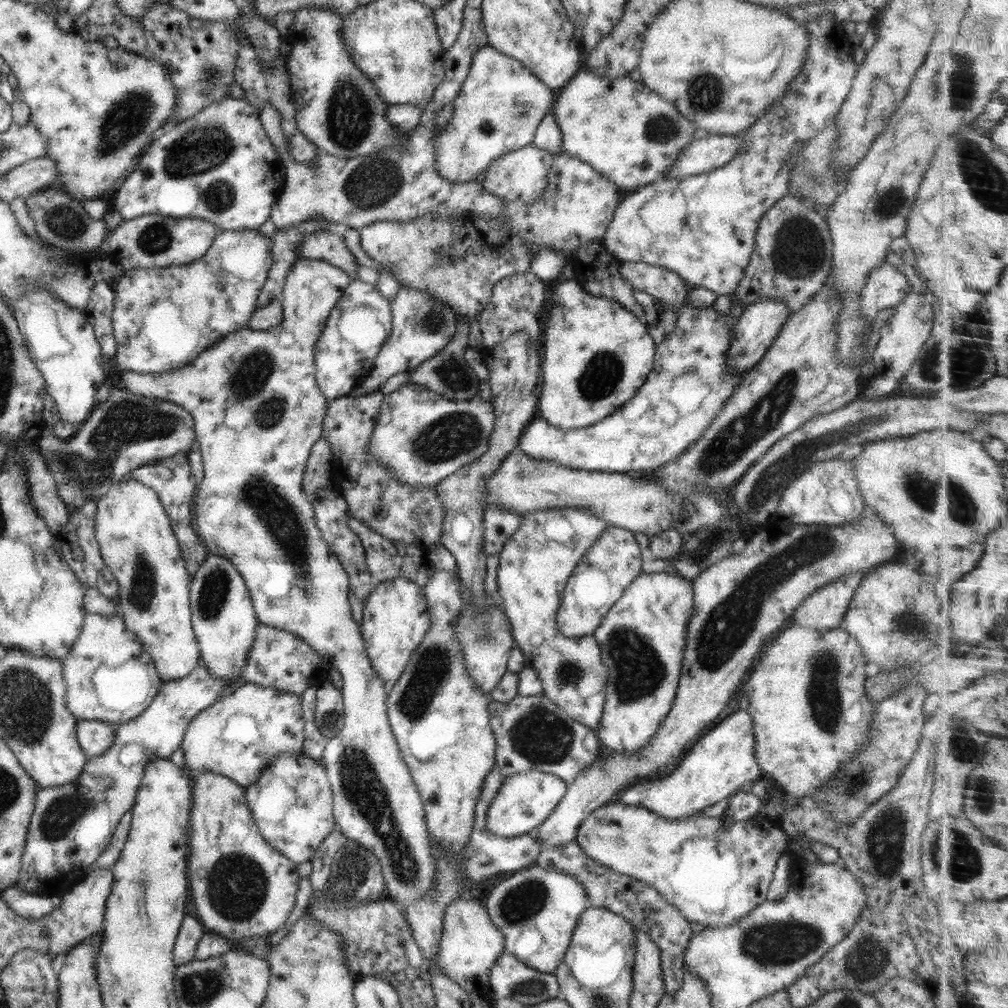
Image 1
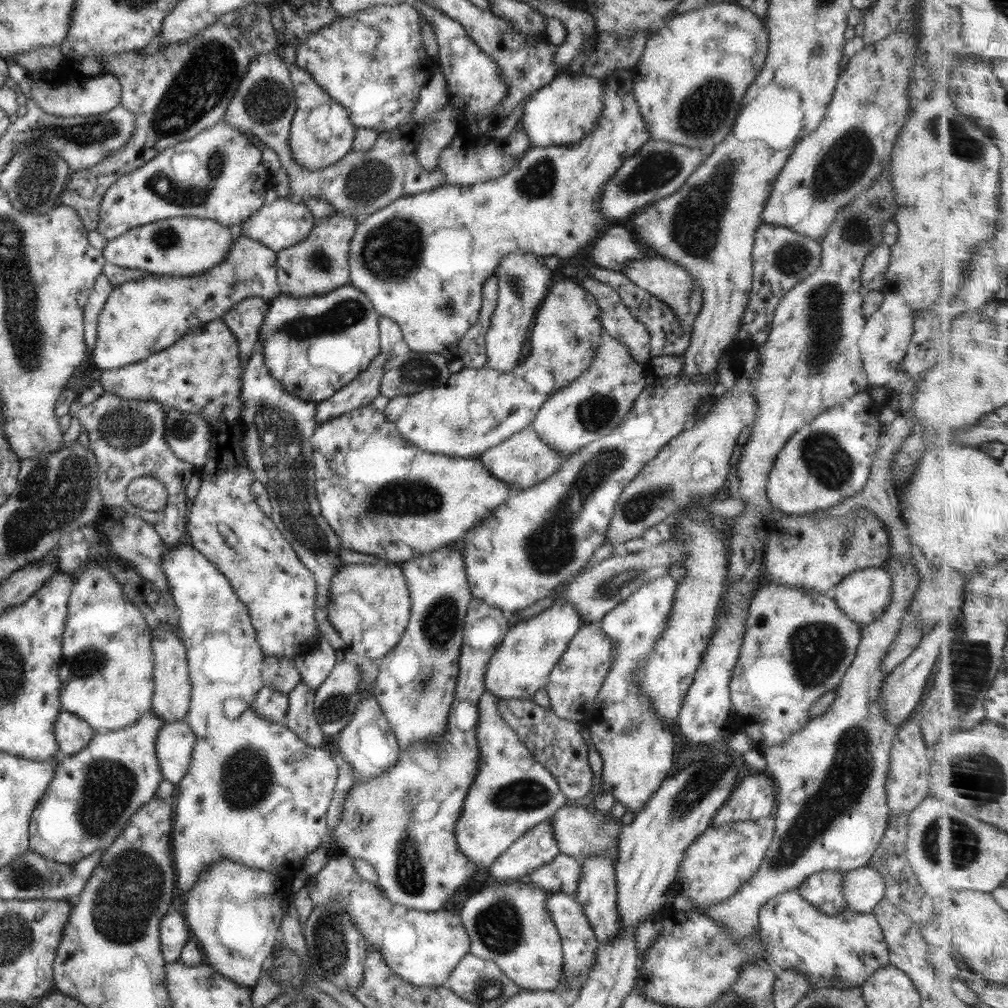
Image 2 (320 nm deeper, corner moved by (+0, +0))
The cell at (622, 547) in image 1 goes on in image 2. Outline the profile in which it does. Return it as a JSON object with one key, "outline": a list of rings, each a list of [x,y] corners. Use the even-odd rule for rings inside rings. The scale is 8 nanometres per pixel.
{"outline":[[[560,601],[528,620],[511,624],[502,644],[488,661],[483,676],[485,690],[502,700],[519,697],[520,700],[532,701],[532,696],[545,689],[552,669],[558,666],[560,657],[583,625],[581,620],[578,609]]]}

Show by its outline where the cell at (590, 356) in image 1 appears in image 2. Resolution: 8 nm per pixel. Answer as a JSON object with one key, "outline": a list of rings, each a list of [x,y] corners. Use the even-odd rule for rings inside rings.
{"outline":[[[602,330],[590,369],[549,396],[530,425],[542,442],[561,454],[573,455],[588,443],[611,433],[631,410],[644,387],[655,377],[649,362],[636,362],[623,342]]]}

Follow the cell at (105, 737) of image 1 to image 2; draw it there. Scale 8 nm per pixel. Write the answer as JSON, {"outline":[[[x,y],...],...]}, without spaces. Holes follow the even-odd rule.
{"outline":[[[60,711],[54,723],[54,734],[61,754],[71,755],[80,752],[96,734],[86,721],[70,712]]]}

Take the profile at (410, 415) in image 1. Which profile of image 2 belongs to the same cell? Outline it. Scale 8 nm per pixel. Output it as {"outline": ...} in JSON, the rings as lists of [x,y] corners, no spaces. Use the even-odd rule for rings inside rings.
{"outline":[[[571,278],[566,285],[558,284],[547,291],[531,326],[531,352],[514,370],[498,372],[487,367],[464,367],[448,377],[446,384],[442,386],[391,398],[383,413],[396,425],[400,434],[420,450],[464,459],[478,458],[487,448],[498,446],[529,426],[549,396],[556,394],[590,369],[603,330],[599,314],[600,307],[594,296],[580,286],[576,279]]]}

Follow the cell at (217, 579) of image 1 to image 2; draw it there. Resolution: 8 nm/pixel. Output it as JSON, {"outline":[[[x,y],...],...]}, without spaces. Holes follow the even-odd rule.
{"outline":[[[193,546],[165,550],[161,567],[172,589],[180,639],[186,646],[191,699],[184,720],[195,734],[190,766],[173,796],[175,817],[171,844],[175,887],[186,898],[201,872],[223,858],[268,872],[298,872],[305,857],[322,847],[327,835],[326,812],[332,802],[339,766],[333,750],[328,745],[310,746],[285,724],[264,720],[252,711],[255,696],[265,685],[261,679],[265,656],[258,645],[248,609],[238,599],[226,576]],[[227,698],[244,700],[248,710],[236,720],[226,718],[223,702]]]}

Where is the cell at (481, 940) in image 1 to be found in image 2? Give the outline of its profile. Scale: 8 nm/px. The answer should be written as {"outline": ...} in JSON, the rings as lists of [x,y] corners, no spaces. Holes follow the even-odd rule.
{"outline":[[[346,855],[342,858],[330,859],[322,870],[313,876],[313,885],[309,888],[308,896],[314,907],[327,906],[329,902],[337,900],[337,904],[341,904],[343,910],[350,915],[351,921],[355,922],[355,927],[362,933],[368,947],[375,948],[383,956],[386,964],[396,976],[417,987],[444,986],[450,973],[470,950],[470,939],[463,927],[460,915],[440,909],[432,912],[415,911],[394,904],[383,894],[377,884],[360,877],[354,869],[353,860]]]}

